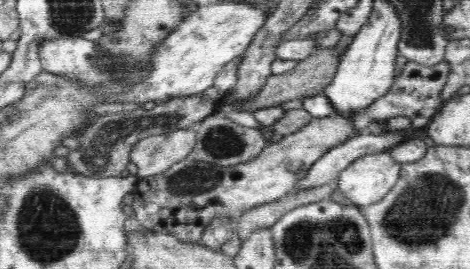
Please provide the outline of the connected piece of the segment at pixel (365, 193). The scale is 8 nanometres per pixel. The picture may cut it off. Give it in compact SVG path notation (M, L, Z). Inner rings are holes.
M389 151L359 157L340 172L337 185L356 206L378 203L399 180L401 163Z

